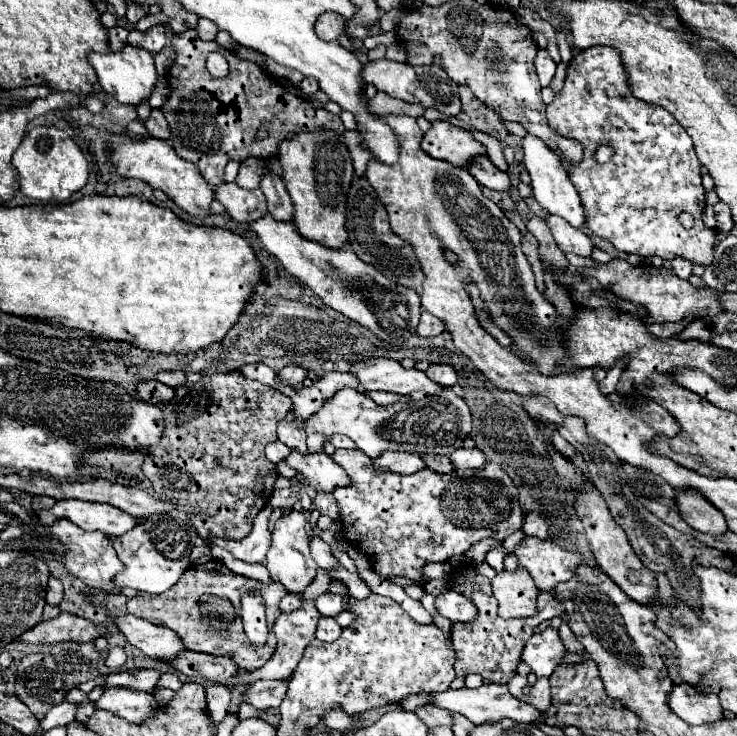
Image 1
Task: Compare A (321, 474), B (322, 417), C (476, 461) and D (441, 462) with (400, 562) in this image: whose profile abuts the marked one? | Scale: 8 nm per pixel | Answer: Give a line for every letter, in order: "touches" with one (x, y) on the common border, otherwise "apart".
A: touches (340, 467)
B: touches (365, 453)
C: touches (472, 468)
D: touches (439, 471)

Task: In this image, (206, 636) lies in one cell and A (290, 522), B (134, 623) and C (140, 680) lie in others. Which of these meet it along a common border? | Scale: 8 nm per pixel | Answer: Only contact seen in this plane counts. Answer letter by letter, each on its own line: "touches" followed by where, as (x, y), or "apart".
A: touches (281, 584)
B: touches (159, 625)
C: apart

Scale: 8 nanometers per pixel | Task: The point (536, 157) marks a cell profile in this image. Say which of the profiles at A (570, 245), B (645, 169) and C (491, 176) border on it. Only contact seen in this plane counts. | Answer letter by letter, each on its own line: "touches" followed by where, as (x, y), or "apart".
A: touches (566, 220)
B: touches (576, 190)
C: apart

